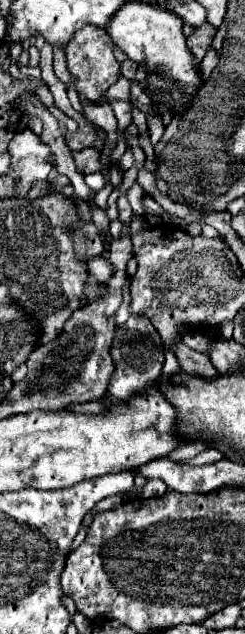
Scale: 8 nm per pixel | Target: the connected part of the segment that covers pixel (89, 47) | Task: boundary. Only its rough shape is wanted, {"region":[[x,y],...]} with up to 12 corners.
{"region":[[85,26],[67,46],[75,88],[89,100],[121,76],[107,32]]}

